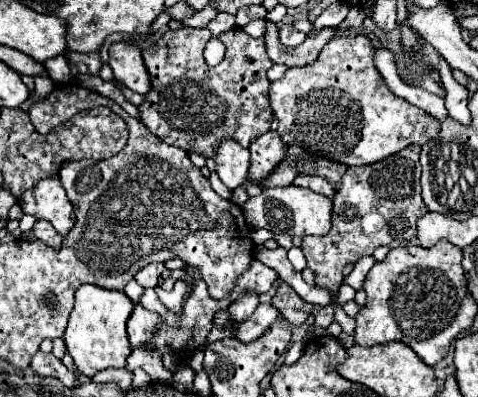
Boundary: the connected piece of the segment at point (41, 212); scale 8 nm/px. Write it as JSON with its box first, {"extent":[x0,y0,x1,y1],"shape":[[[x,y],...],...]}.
{"extent":[18,177,74,235],"shape":[[[58,177],[40,179],[32,189],[24,191],[18,203],[22,213],[50,221],[60,235],[66,235],[74,225],[72,203],[68,201]]]}

